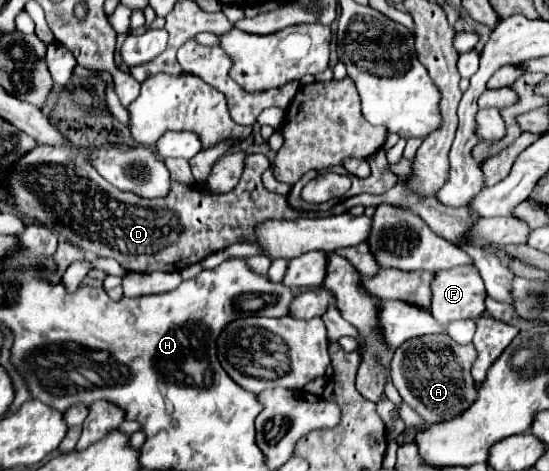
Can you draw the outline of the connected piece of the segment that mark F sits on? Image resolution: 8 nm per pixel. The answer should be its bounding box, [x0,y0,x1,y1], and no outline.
[431,266,485,324]

